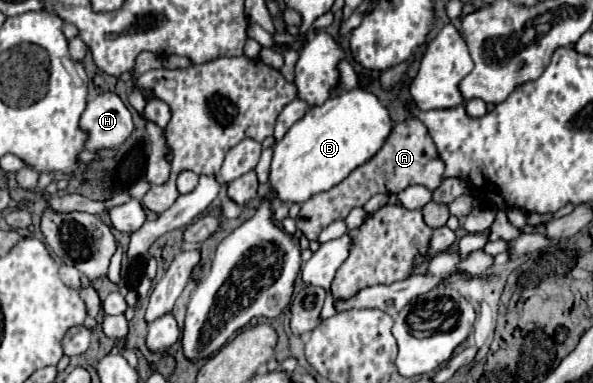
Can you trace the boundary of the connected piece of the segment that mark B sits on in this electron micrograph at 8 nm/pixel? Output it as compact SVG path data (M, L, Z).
M357 87L351 91L341 93L339 97L327 99L319 107L311 107L303 119L299 119L287 135L275 143L273 147L273 161L271 161L271 175L269 185L277 191L277 197L287 203L305 203L305 199L327 191L341 183L353 169L367 163L377 151L383 147L387 137L391 135L393 121L387 107L369 91Z

